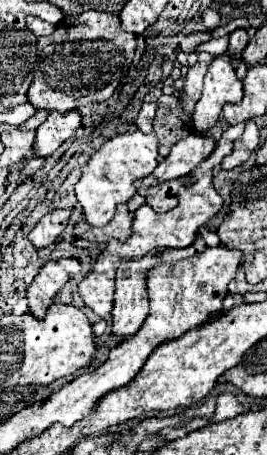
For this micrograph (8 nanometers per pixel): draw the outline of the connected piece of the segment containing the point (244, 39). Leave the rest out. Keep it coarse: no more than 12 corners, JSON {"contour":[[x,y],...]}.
{"contour":[[246,29],[230,33],[228,55],[240,59],[248,45]]}

